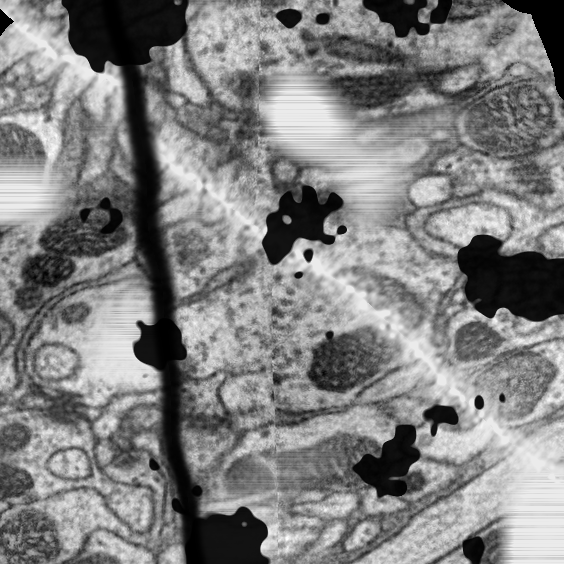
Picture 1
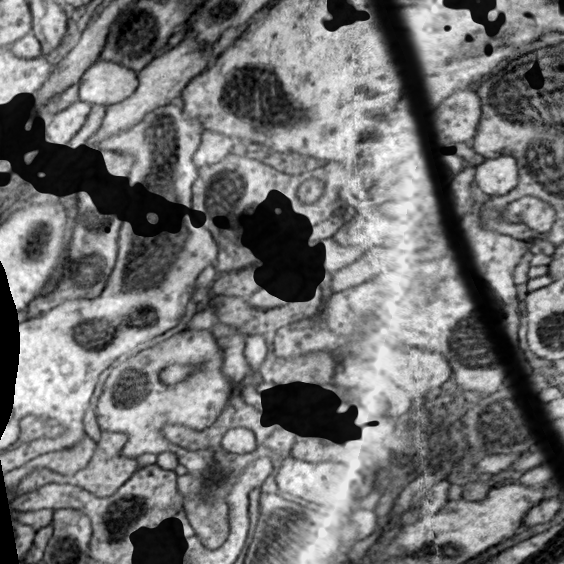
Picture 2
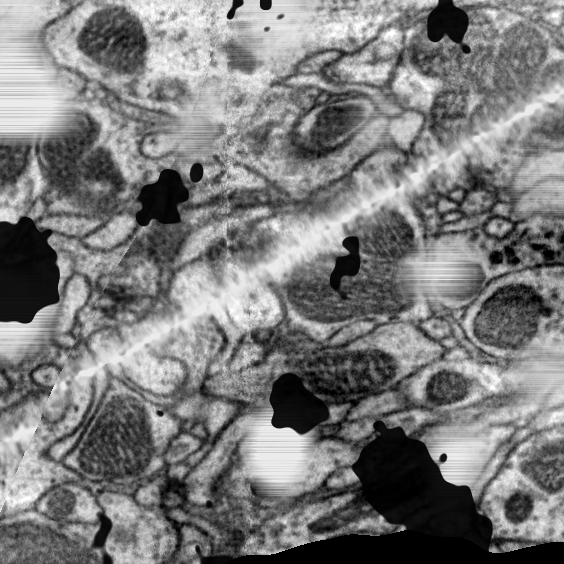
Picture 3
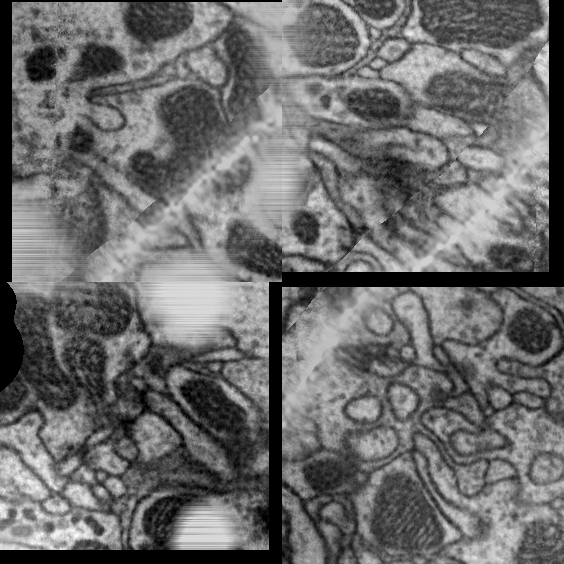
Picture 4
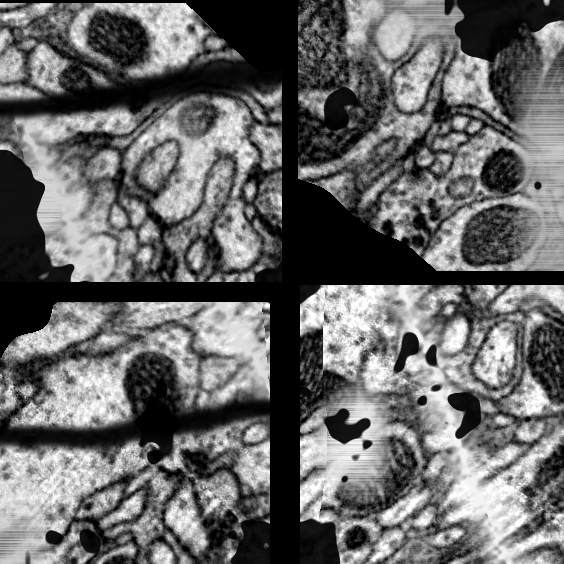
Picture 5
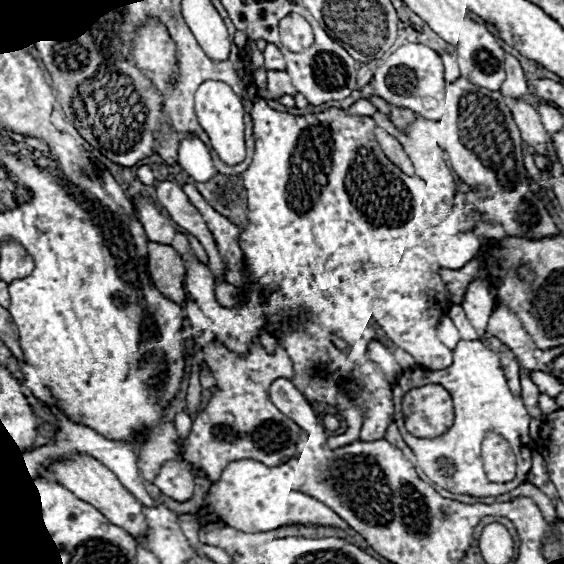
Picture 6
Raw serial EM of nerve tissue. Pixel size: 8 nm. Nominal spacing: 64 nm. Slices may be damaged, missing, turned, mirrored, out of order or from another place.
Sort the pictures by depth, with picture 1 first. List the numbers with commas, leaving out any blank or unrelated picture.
1, 6, 5, 2, 3, 4

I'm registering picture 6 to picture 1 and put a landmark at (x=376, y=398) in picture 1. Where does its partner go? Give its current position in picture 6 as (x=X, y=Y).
(x=406, y=161)

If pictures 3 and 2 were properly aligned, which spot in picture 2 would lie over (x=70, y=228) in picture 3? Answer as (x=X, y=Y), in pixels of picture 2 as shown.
(x=240, y=288)

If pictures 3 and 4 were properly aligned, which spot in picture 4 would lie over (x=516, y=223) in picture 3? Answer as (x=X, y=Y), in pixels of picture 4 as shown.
(x=41, y=500)

